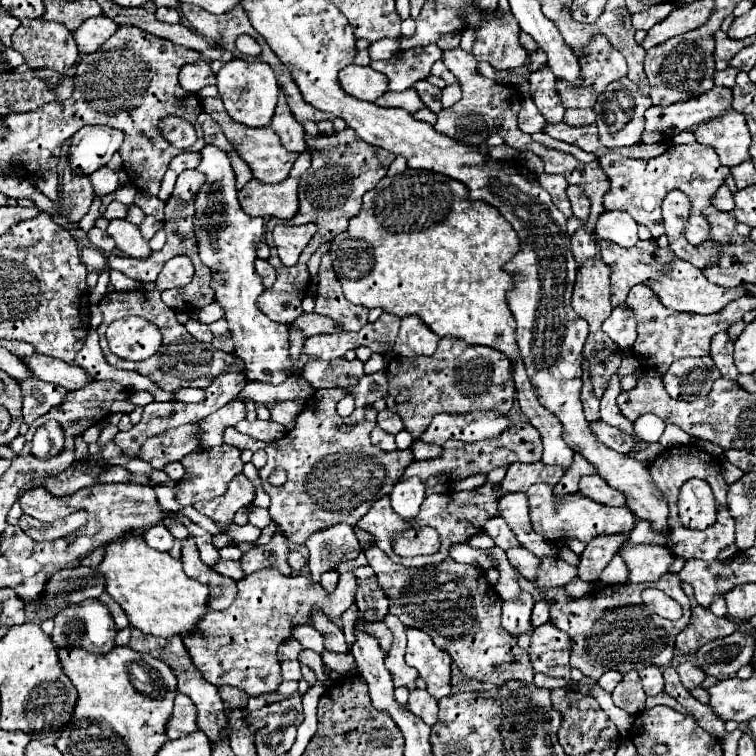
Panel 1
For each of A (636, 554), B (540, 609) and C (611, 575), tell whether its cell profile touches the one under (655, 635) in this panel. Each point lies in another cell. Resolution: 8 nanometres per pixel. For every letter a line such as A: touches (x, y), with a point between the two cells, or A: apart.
A: touches (639, 583)
B: touches (549, 612)
C: touches (617, 584)

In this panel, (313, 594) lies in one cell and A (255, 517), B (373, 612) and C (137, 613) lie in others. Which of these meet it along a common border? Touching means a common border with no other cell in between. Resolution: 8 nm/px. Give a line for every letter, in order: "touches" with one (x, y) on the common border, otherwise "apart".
A: apart
B: touches (356, 586)
C: touches (198, 626)

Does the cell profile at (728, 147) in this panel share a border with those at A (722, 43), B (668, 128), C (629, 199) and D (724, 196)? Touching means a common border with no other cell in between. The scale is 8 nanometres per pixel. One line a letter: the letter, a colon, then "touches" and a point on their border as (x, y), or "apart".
A: apart
B: touches (710, 119)
C: touches (715, 152)
D: apart

